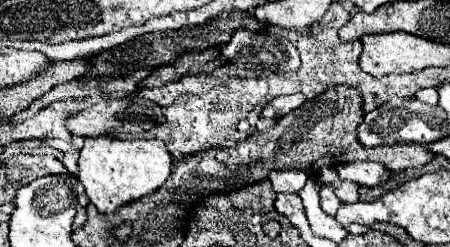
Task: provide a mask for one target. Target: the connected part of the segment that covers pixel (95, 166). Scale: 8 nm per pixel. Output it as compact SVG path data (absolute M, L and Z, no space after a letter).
M88 137L80 149L78 181L84 185L84 193L98 211L110 213L118 207L138 201L142 195L154 193L168 179L172 171L172 155L158 139L122 141L116 137Z

